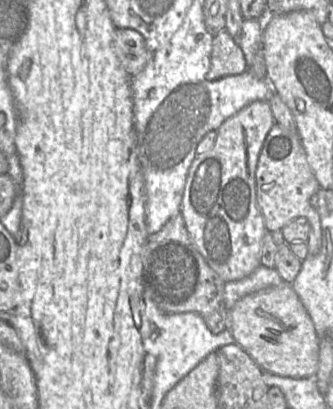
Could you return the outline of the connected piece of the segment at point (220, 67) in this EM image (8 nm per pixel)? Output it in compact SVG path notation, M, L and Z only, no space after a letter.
M226 30L221 31L213 39L207 79L214 81L246 71L248 71L248 64L242 49Z

